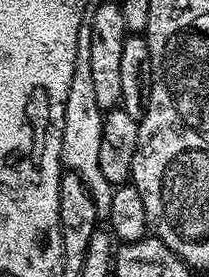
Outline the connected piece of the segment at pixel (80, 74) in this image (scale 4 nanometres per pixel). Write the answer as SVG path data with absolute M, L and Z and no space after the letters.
M88 20L79 24L79 44L75 56L75 72L71 76L71 88L67 88L67 104L63 116L62 163L83 180L95 200L98 219L108 219L111 212L112 184L99 168L99 140L103 140L104 113L95 100L95 80L91 76L91 24Z

